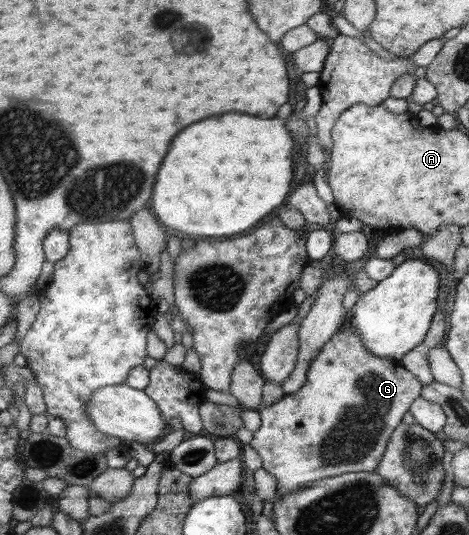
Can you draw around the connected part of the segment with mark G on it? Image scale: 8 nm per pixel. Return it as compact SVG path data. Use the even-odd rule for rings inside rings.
M345 321L341 326L341 329L328 340L322 349L310 360L310 365L308 366L308 372L306 372L306 381L303 383L303 387L293 395L284 395L280 401L276 401L270 407L262 408L259 411L261 417L261 424L258 431L255 431L252 435L252 441L248 444L249 447L255 449L260 457L262 458L262 467L276 477L277 479L277 490L276 499L282 498L296 490L308 488L308 486L313 485L314 482L318 480L334 477L337 475L342 475L350 472L374 472L378 467L380 460L382 459L383 453L385 452L389 437L392 432L400 423L402 423L402 418L404 413L410 409L411 404L418 398L421 397L421 390L423 386L420 381L410 373L404 366L399 362L392 361L392 359L380 359L372 353L368 353L362 345L362 341L355 335L355 332L351 329L349 324Z

